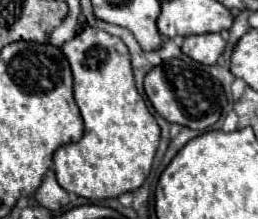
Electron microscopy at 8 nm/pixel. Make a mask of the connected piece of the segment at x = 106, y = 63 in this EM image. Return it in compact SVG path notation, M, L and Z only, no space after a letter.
M85 26L81 32L75 34L73 40L61 46L61 52L69 60L73 72L73 94L85 124L85 132L79 142L57 148L53 156L59 186L89 200L117 198L123 192L137 190L151 172L151 164L159 144L159 124L135 88L127 46L117 36L111 36L93 26Z

